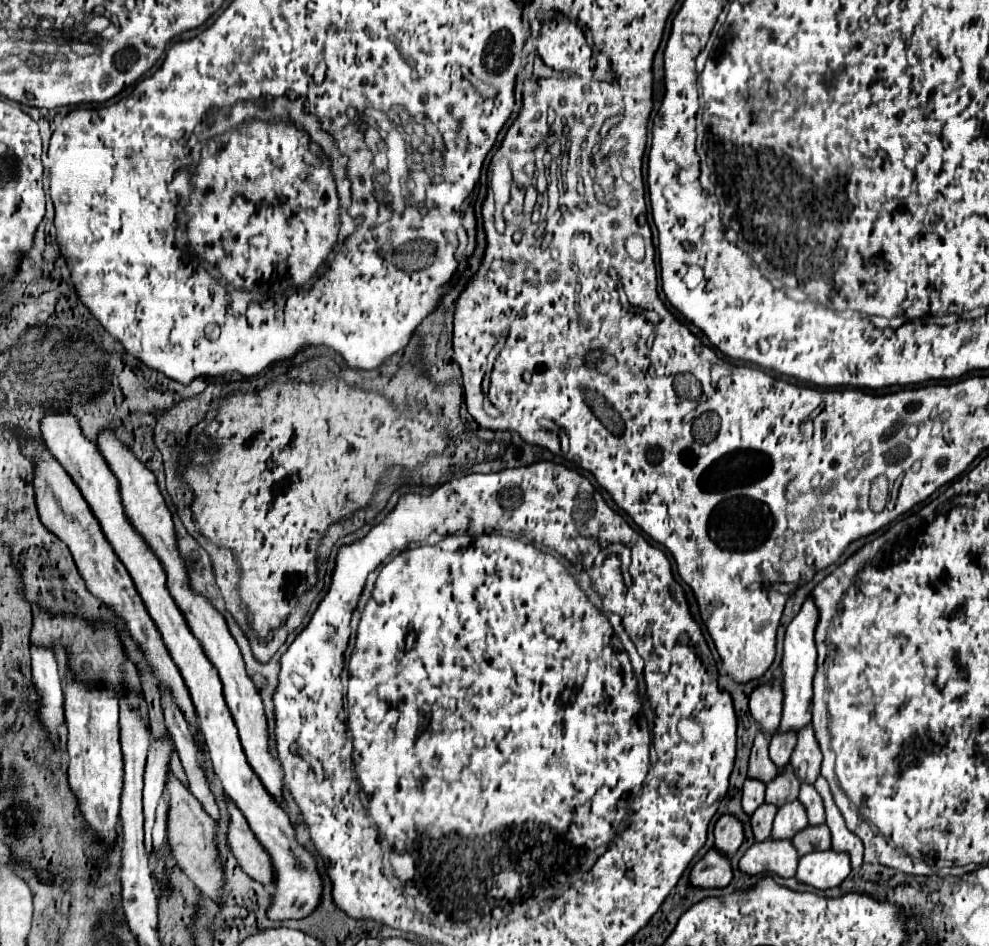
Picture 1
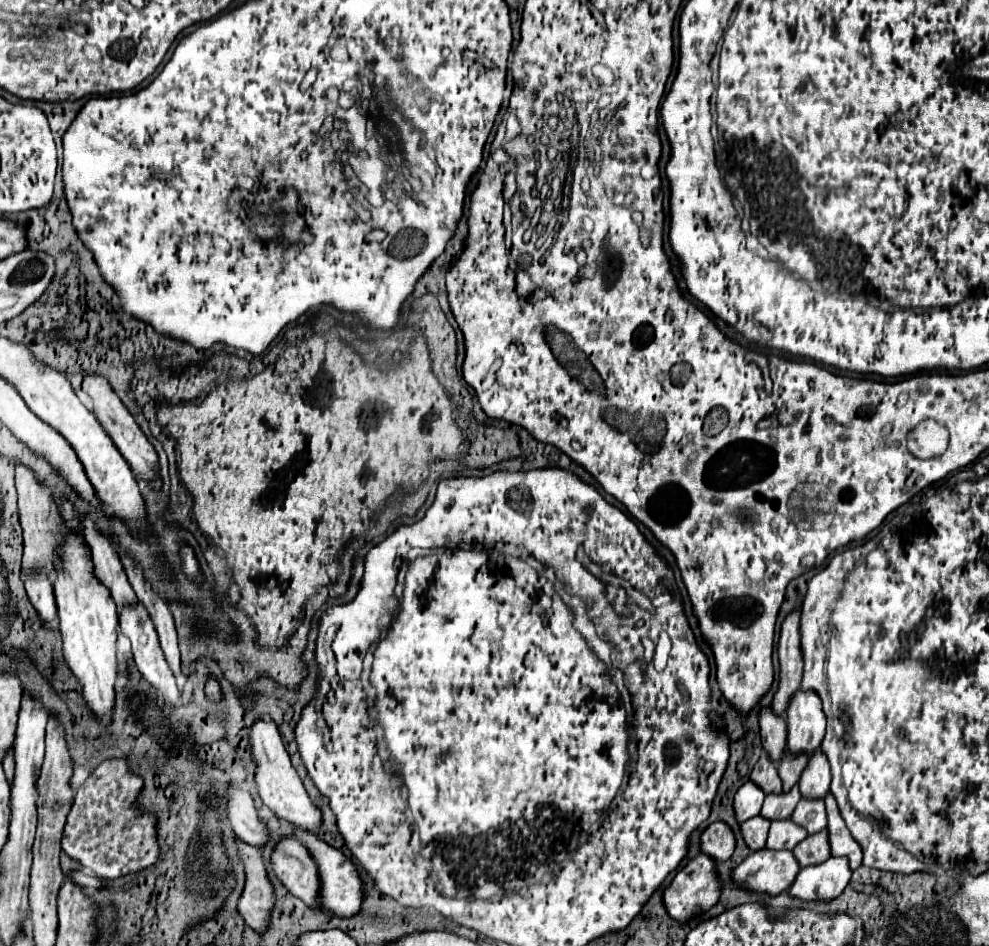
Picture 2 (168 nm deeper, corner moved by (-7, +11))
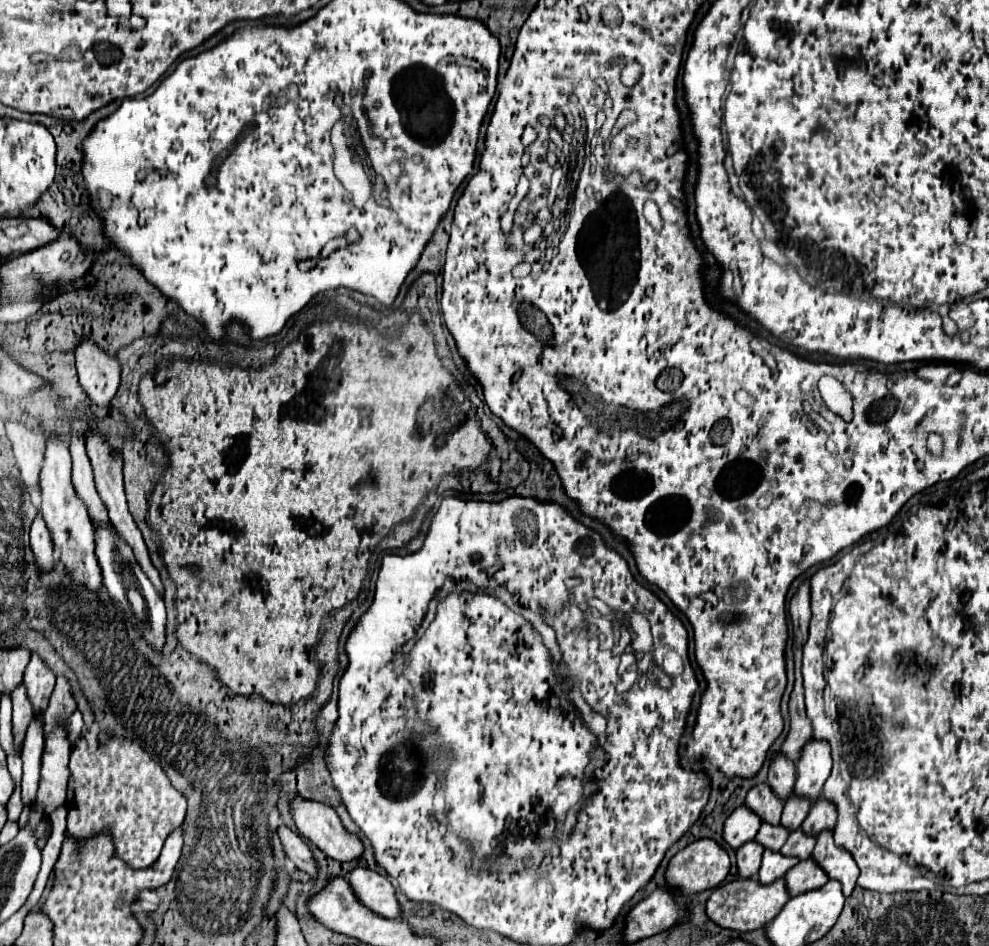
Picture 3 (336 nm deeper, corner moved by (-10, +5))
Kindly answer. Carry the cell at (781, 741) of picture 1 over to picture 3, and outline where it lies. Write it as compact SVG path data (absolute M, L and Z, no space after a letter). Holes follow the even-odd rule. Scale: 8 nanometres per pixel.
M793 795L793 797L787 797L781 823L783 823L785 827L789 827L791 831L797 829L797 827L803 823L803 819L807 817L809 807L811 807L811 805L807 805L807 801L803 801L803 797L795 797L795 795Z

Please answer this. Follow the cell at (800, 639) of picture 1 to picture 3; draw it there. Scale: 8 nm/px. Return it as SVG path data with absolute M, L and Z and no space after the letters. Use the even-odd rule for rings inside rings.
M811 739L809 745L803 745L803 753L797 765L797 783L795 793L805 795L815 801L821 795L823 783L831 773L831 749L825 739Z

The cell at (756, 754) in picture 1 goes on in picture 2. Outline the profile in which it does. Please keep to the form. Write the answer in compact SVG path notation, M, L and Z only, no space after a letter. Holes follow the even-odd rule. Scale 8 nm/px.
M762 755L760 761L756 763L756 767L752 769L750 781L754 785L758 785L766 795L770 795L770 793L782 793L782 781L778 777L776 765L766 755Z

